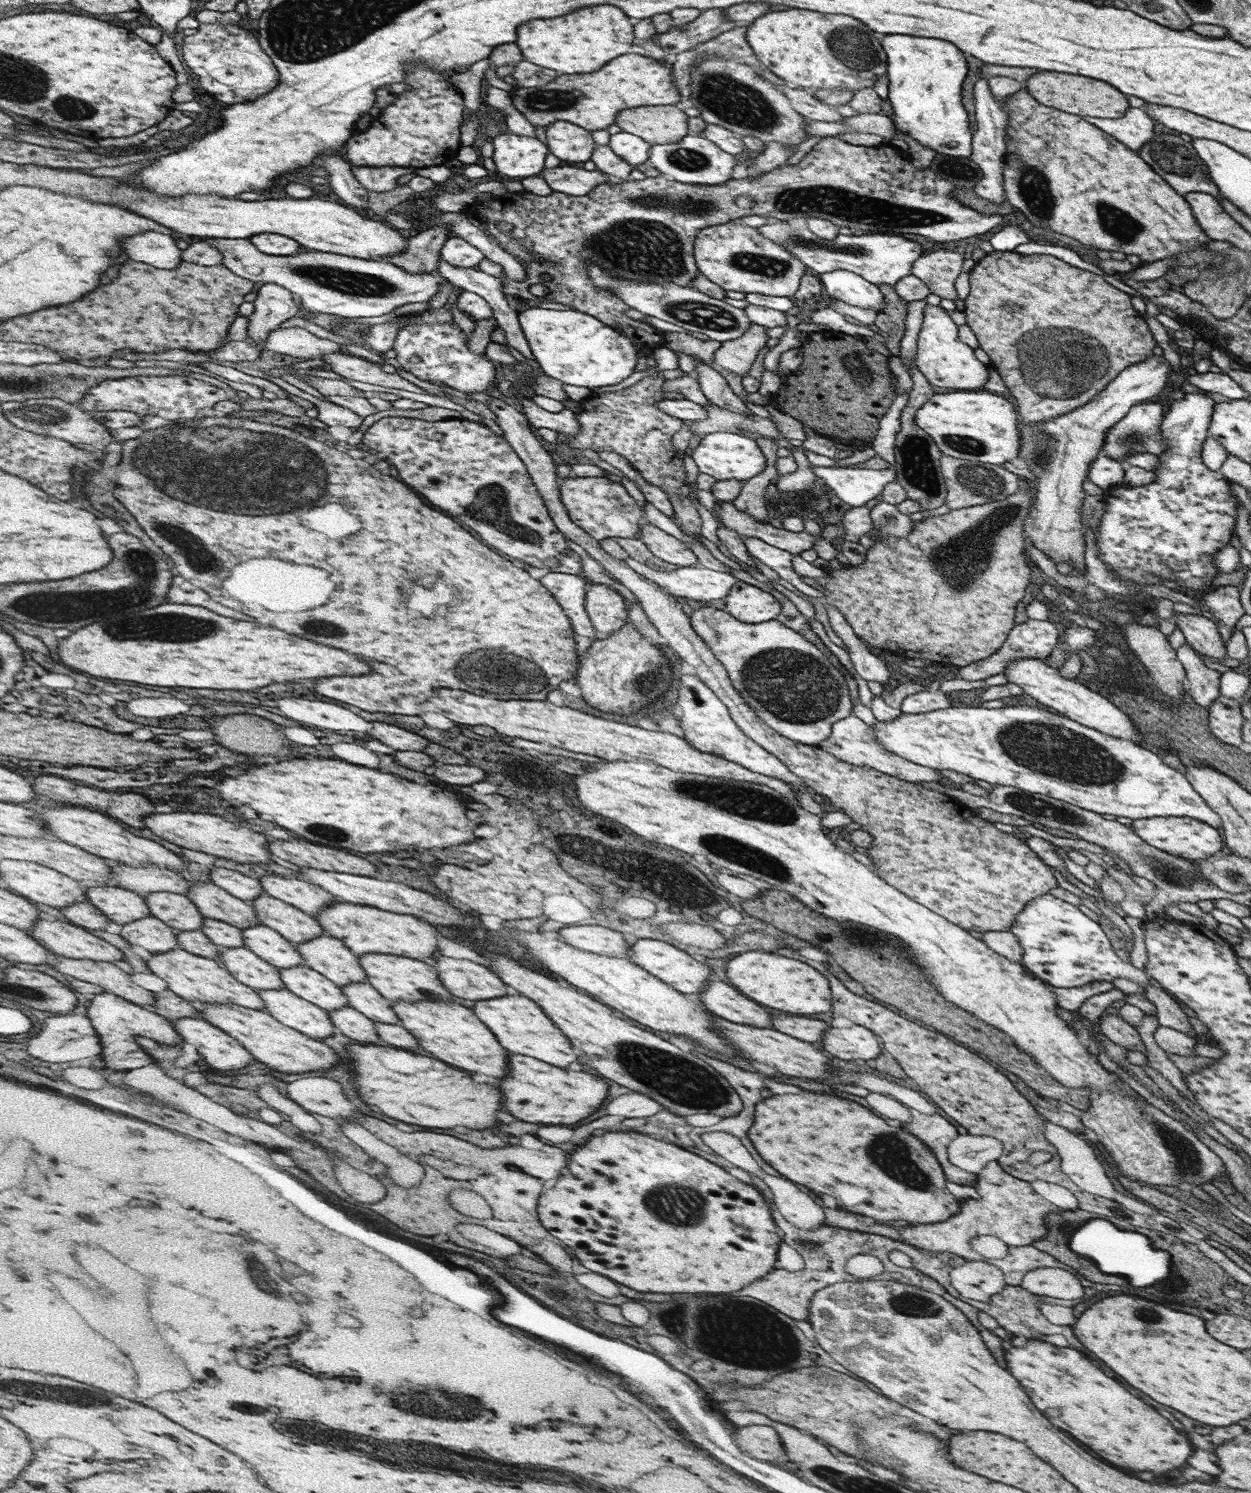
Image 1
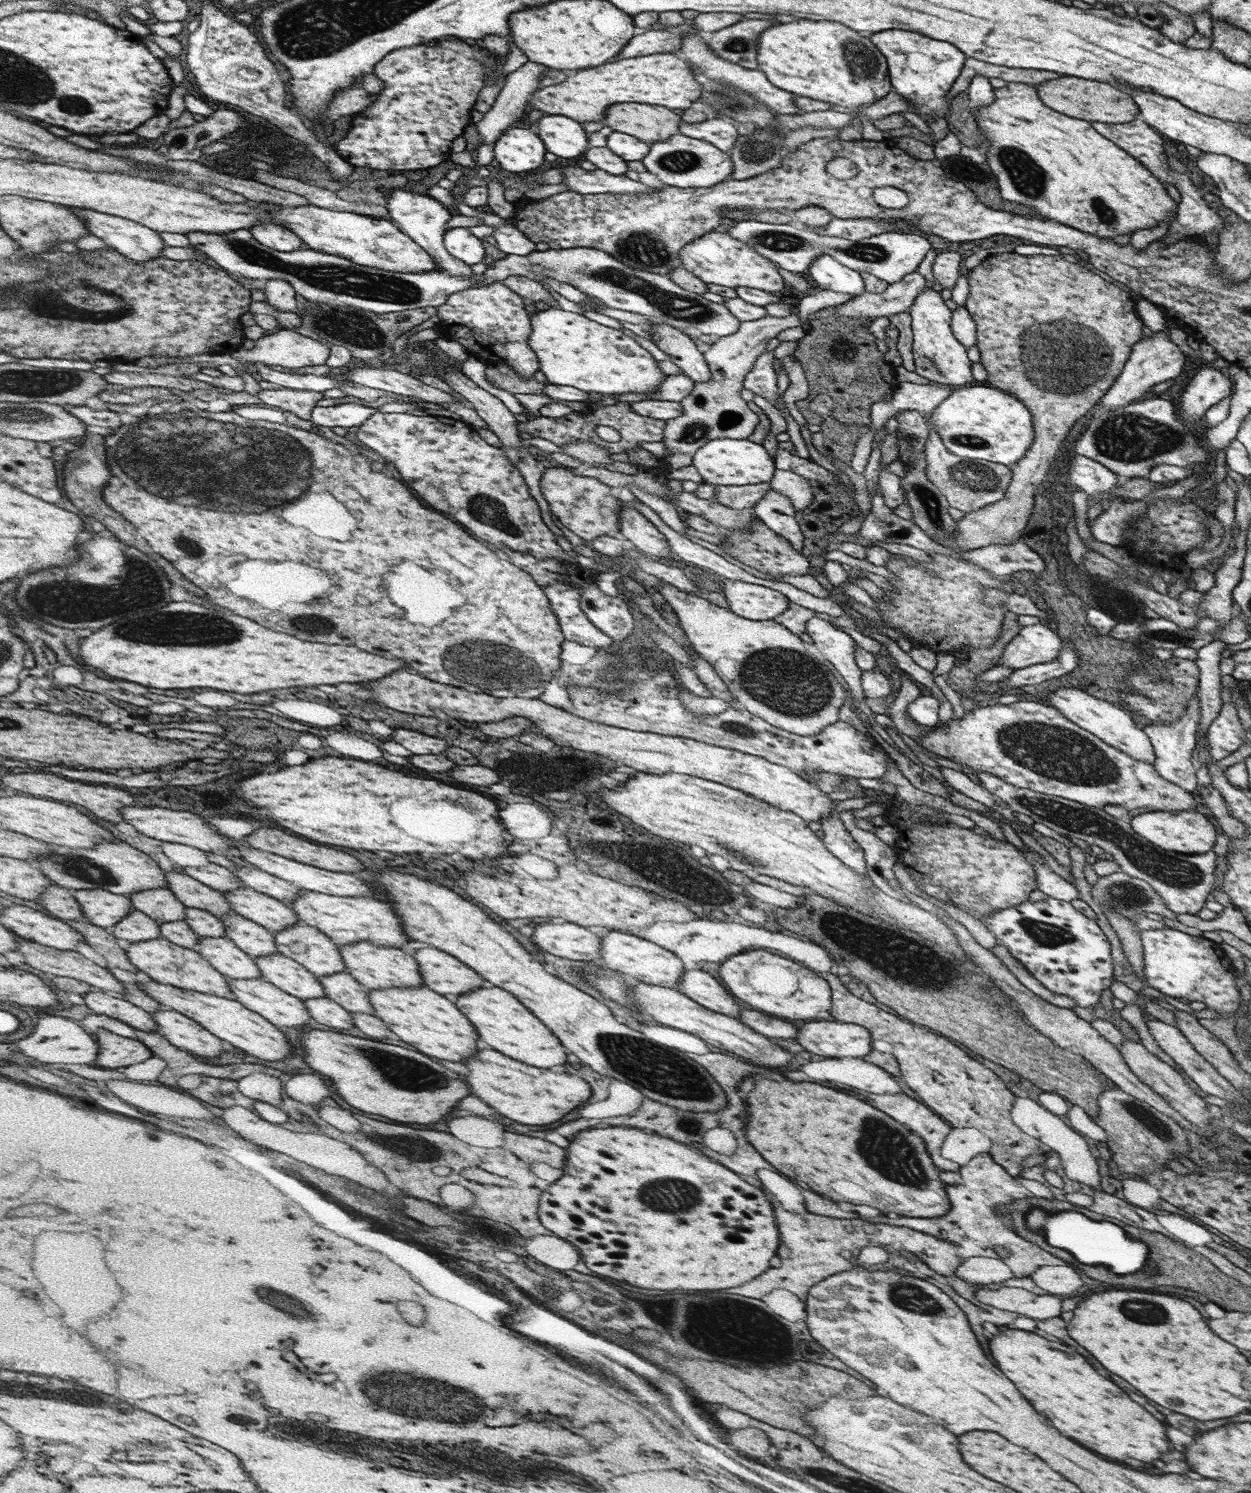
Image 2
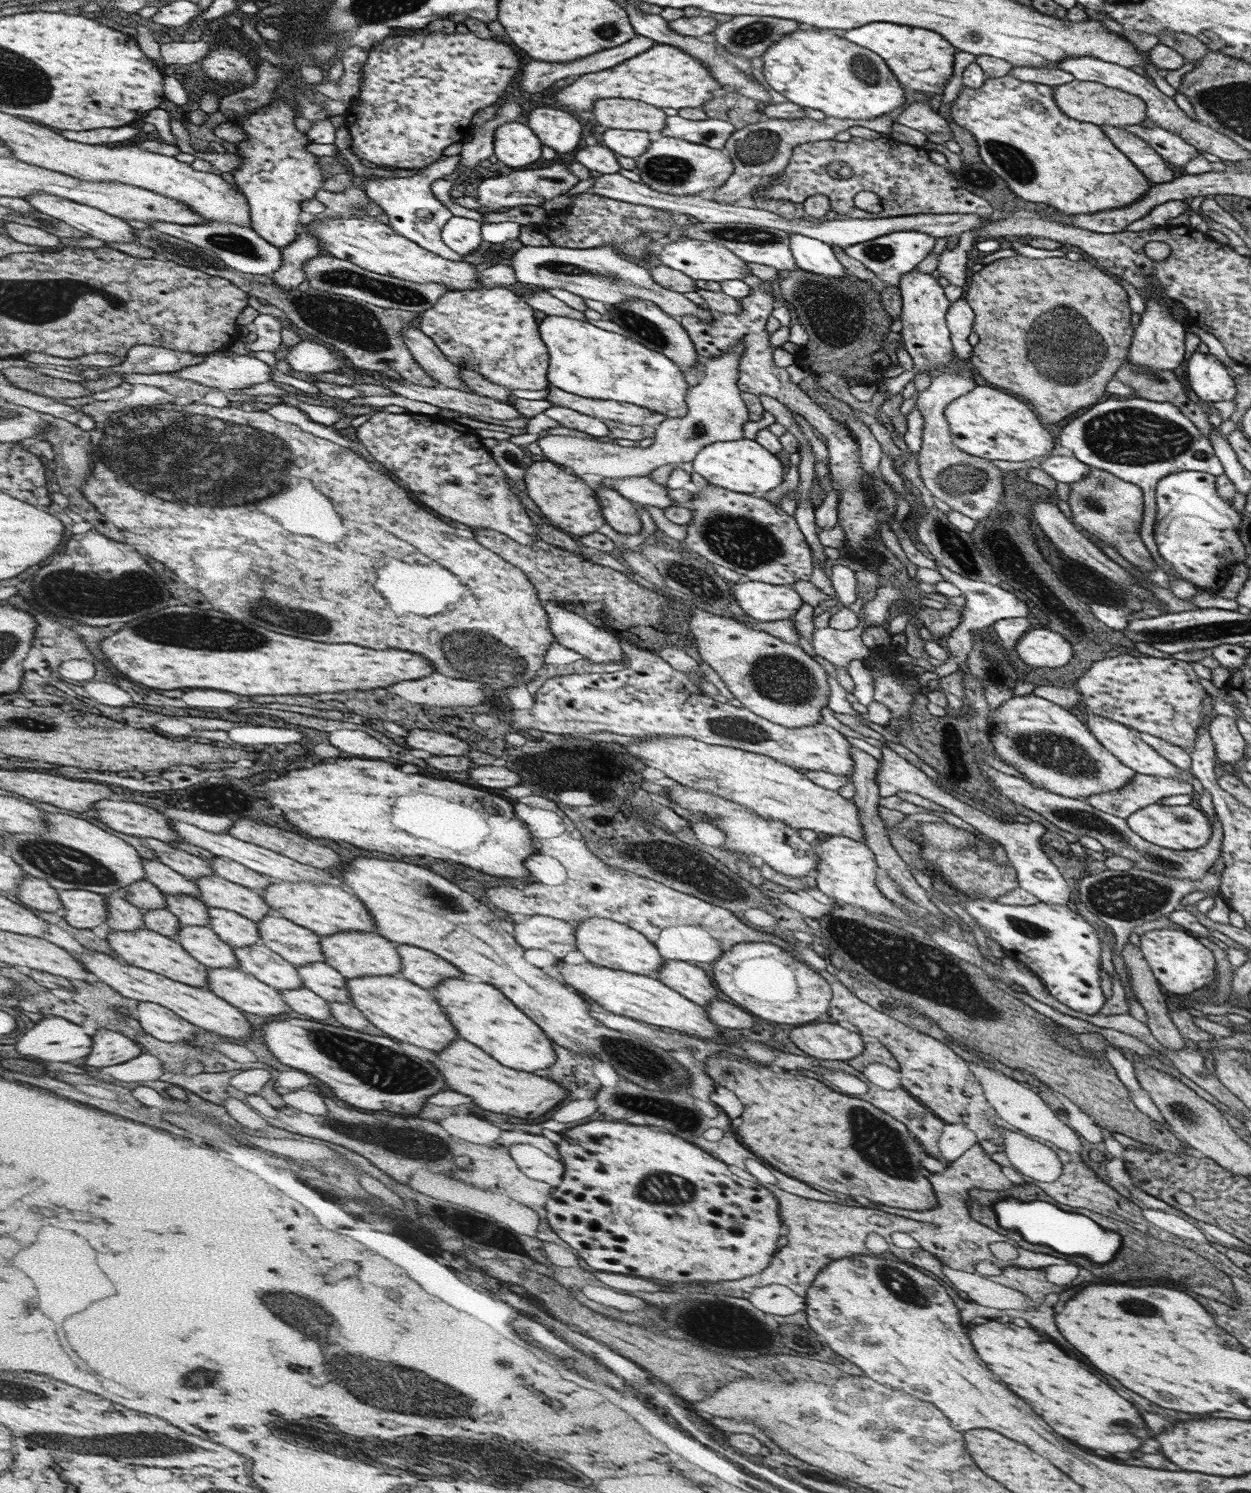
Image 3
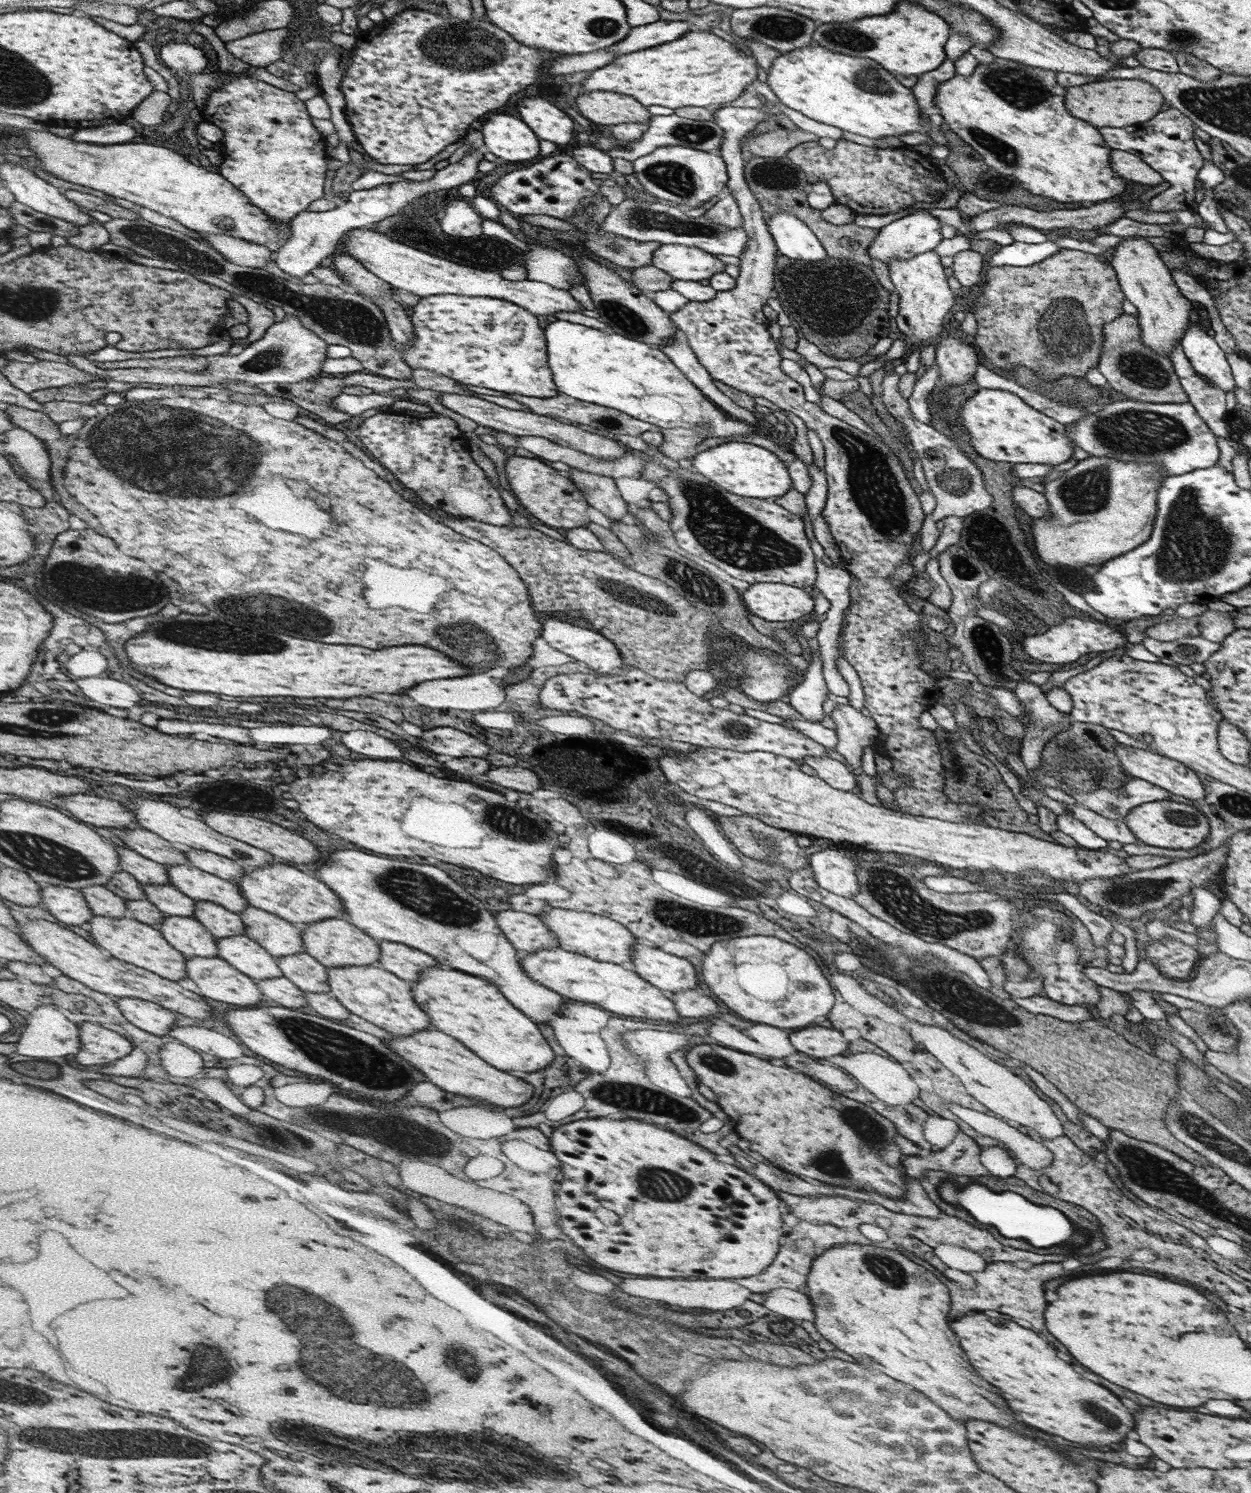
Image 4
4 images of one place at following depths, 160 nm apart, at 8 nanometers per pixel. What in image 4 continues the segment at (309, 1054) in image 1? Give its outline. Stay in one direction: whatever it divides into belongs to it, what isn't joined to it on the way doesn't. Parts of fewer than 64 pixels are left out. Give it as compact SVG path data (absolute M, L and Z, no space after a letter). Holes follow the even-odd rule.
M30 919L21 922L18 931L22 939L26 939L30 947L47 958L56 969L94 990L122 998L143 998L145 1001L159 1003L171 1011L200 1020L212 1018L215 1014L212 1007L202 999L202 995L184 989L176 981L162 978L152 971L144 970L143 967L116 958L107 949L92 943L74 930L60 926L58 921Z

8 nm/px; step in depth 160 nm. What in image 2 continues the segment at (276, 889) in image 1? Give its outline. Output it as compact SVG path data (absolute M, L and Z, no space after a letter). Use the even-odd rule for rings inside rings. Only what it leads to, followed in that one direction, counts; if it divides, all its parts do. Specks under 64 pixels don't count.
M253 866L238 867L233 873L244 886L271 895L272 898L282 902L293 901L303 891L302 888Z

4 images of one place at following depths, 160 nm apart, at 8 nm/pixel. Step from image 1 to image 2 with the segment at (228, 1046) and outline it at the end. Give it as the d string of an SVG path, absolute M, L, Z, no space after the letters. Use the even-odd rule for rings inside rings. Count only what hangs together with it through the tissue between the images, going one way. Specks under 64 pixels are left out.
M158 1011L152 1014L158 1023L157 1033L170 1044L201 1057L214 1058L224 1051L222 1039L204 1027L195 1019L180 1014L179 1011Z

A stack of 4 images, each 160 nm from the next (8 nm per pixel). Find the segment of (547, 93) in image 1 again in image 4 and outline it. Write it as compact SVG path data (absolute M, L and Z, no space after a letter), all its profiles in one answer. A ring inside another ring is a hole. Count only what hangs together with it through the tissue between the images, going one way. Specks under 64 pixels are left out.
M693 29L673 42L666 42L630 55L620 55L614 62L599 68L596 72L592 71L590 76L585 77L581 92L612 90L615 93L628 94L640 100L644 106L665 106L675 110L684 106L712 108L736 100L746 88L751 87L752 81L758 76L756 65L757 62L752 56L748 56L720 36L710 31Z

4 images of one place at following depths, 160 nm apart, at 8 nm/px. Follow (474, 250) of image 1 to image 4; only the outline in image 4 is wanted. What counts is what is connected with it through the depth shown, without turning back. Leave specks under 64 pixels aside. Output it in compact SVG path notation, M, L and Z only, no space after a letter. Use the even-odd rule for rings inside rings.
M469 199L451 200L444 206L441 229L450 237L475 237L482 234L483 217L471 206Z

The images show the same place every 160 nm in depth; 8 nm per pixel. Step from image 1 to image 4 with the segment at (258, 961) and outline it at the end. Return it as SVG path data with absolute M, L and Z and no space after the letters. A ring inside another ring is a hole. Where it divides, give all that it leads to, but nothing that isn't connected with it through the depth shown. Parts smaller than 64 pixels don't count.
M166 915L157 927L168 943L188 957L218 957L219 942L198 919Z

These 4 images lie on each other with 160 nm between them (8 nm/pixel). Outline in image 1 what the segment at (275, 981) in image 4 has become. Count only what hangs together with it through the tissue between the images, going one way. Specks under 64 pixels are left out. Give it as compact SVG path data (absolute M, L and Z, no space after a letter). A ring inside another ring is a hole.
M344 1007L338 1010L329 1010L327 1013L333 1026L344 1036L348 1036L358 1043L383 1044L376 1032L375 1022L355 1008Z

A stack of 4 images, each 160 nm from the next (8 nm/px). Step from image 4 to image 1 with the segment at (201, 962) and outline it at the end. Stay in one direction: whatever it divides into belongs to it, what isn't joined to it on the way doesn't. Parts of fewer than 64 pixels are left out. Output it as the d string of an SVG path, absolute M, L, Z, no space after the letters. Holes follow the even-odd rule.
M287 988L274 990L258 990L266 1006L268 1014L274 1015L284 1026L290 1026L302 1034L308 1035L314 1039L326 1038L335 1032L338 1032L330 1020L329 1014L323 1007L318 1007L310 1003L307 999L300 998Z

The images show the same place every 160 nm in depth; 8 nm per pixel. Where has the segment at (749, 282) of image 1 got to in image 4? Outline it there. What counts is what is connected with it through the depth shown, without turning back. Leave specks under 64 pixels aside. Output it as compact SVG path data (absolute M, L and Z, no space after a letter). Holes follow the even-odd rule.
M680 244L660 245L652 255L651 265L667 272L676 280L700 281L709 279L716 272L725 271L726 264L710 251L698 246Z

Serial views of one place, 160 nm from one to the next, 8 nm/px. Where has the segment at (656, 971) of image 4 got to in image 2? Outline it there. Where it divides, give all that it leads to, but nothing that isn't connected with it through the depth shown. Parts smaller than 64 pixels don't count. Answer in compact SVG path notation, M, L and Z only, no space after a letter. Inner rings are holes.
M700 969L687 970L679 980L679 989L688 998L695 999L701 1006L720 1014L731 1015L734 1018L740 1014L740 1006L736 1006L731 991L726 992L714 976Z

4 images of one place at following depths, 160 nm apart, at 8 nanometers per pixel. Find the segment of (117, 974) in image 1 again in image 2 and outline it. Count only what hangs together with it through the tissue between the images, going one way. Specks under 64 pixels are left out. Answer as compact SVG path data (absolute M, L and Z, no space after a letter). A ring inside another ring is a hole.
M27 939L19 945L19 953L25 957L25 963L49 976L72 977L92 984L99 990L127 993L125 983L118 980L108 968L98 966L80 952L58 950Z

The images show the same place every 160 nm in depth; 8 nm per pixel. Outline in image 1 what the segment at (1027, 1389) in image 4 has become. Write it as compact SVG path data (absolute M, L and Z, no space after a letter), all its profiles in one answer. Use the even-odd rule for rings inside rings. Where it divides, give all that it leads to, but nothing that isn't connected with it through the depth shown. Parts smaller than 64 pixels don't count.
M1028 1340L1020 1348L1012 1346L1006 1350L1006 1366L1016 1374L1016 1380L1022 1386L1028 1386L1028 1396L1042 1414L1054 1410L1054 1416L1046 1416L1050 1422L1068 1430L1076 1440L1110 1464L1156 1474L1166 1474L1166 1470L1180 1468L1182 1462L1186 1464L1192 1452L1186 1436L1182 1436L1168 1418L1152 1410L1152 1406L1108 1378L1078 1350L1060 1348L1058 1352L1056 1346L1048 1342Z

